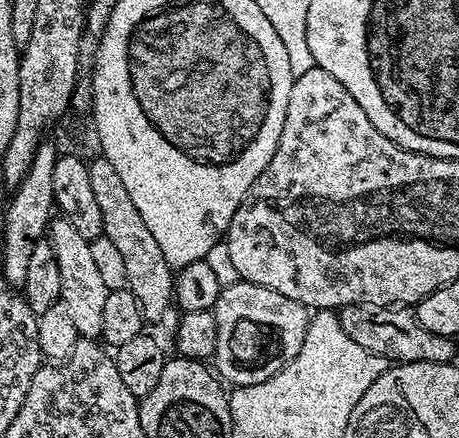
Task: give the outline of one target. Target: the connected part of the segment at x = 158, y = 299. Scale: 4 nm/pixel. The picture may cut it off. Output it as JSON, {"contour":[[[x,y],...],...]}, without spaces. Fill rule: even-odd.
{"contour":[[[96,155],[88,161],[88,170],[98,208],[102,210],[104,236],[115,243],[126,263],[127,289],[138,299],[145,322],[160,321],[174,305],[174,270],[166,263],[166,255],[162,255],[162,247],[158,247],[150,227],[142,223],[142,214],[134,207],[134,199],[130,199],[130,191],[126,191],[110,159]]]}

